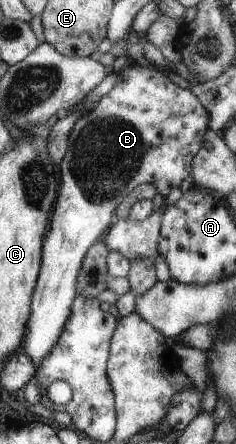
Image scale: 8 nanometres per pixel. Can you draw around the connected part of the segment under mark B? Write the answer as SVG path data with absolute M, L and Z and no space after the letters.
M135 61L117 72L116 77L110 91L72 124L64 155L58 163L61 171L59 195L51 215L51 228L43 241L43 263L35 281L35 292L31 295L31 315L27 321L27 335L21 345L21 351L31 358L36 368L56 345L63 325L67 323L72 300L77 295L79 269L87 249L109 229L124 197L140 184L152 184L163 196L174 187L180 187L184 177L191 173L191 161L206 135L206 111L189 88L182 89L157 68L140 66Z

